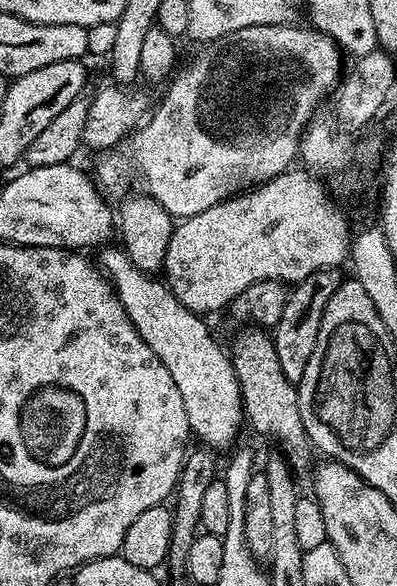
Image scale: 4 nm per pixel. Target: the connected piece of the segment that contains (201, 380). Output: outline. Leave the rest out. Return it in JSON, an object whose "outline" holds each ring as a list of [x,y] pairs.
{"outline":[[[105,245],[99,254],[98,266],[116,291],[126,316],[154,356],[166,364],[166,372],[174,376],[174,384],[178,384],[178,392],[182,392],[182,404],[186,404],[189,431],[216,450],[226,449],[239,434],[240,424],[243,425],[245,417],[240,381],[236,378],[225,347],[223,350],[216,343],[215,336],[204,323],[207,321],[201,315],[176,299],[167,281],[159,277],[156,279],[149,271],[138,269],[134,260],[130,260],[130,256],[126,256],[119,245]]]}

